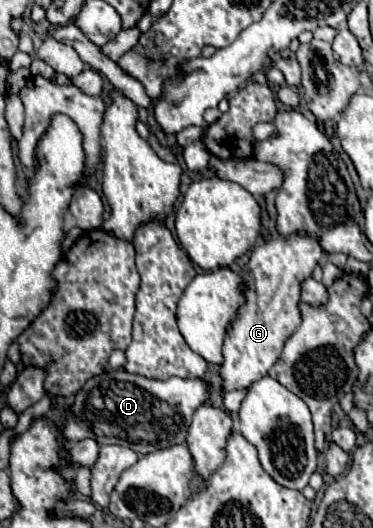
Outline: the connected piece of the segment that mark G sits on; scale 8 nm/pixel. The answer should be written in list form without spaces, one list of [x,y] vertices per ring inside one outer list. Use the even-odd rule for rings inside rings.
[[[274,232],[268,244],[254,248],[244,270],[244,278],[250,284],[248,304],[240,310],[238,320],[230,324],[224,342],[224,362],[220,366],[220,374],[226,392],[248,388],[258,382],[280,358],[284,342],[300,324],[300,282],[312,274],[312,268],[318,264],[322,254],[324,250],[320,242],[306,232],[292,232],[286,236]]]

